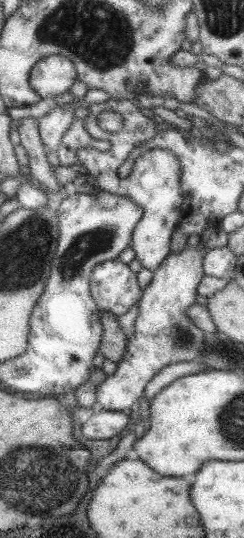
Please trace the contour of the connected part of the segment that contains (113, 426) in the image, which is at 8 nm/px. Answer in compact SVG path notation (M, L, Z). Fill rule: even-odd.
M101 409L81 425L81 433L85 438L108 439L114 437L127 426L129 418L125 411L108 411Z

